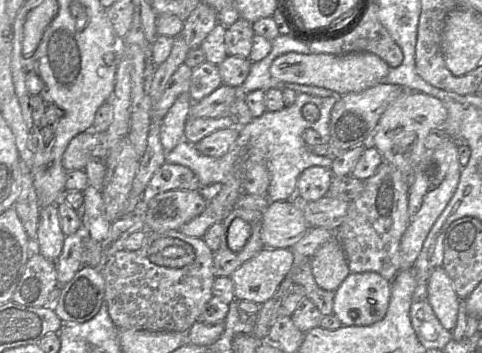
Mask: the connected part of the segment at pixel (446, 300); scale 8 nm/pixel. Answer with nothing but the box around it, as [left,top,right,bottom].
[427,267,461,331]

